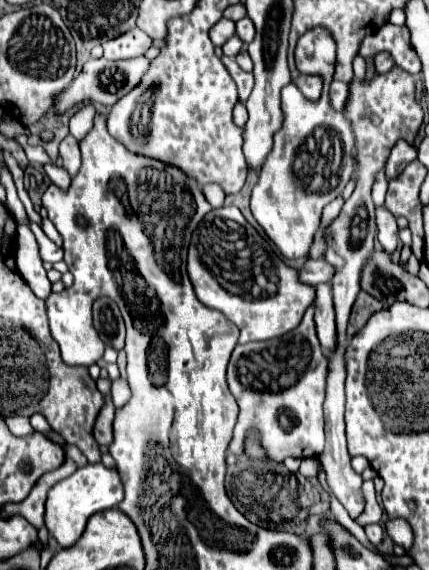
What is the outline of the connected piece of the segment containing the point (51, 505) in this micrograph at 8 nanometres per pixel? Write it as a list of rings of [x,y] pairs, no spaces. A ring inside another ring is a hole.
[[[102,462],[86,464],[78,468],[72,476],[60,480],[50,492],[46,500],[46,526],[50,534],[58,540],[62,548],[72,546],[84,532],[86,522],[92,514],[108,508],[116,508],[124,498],[124,486],[116,468],[106,468]]]

